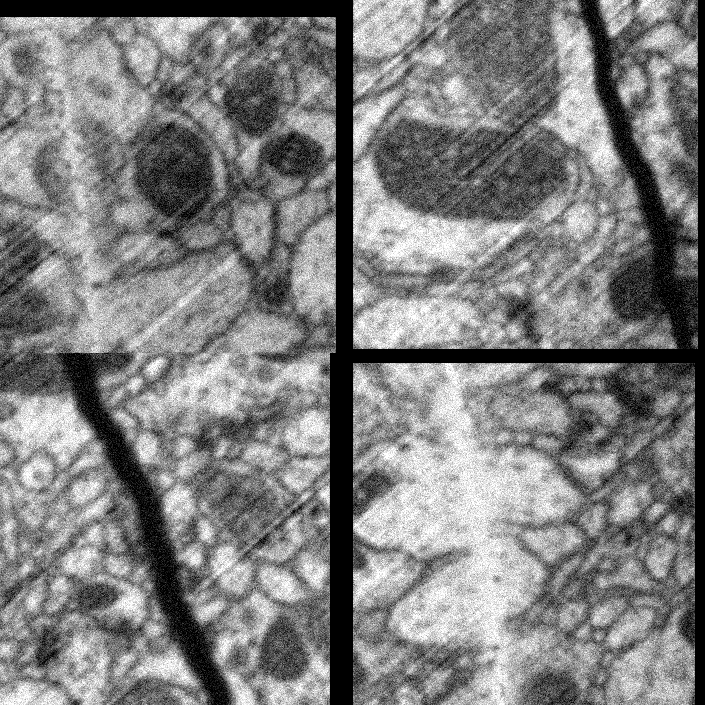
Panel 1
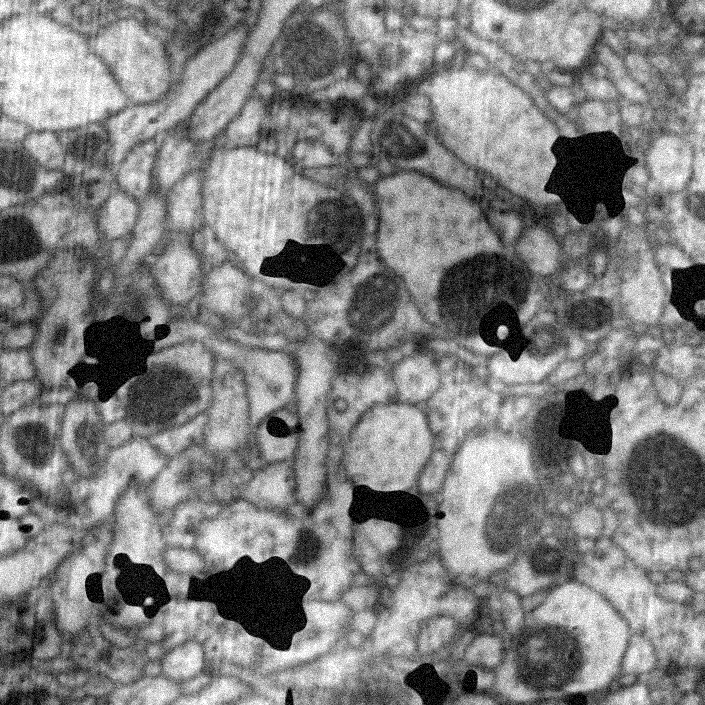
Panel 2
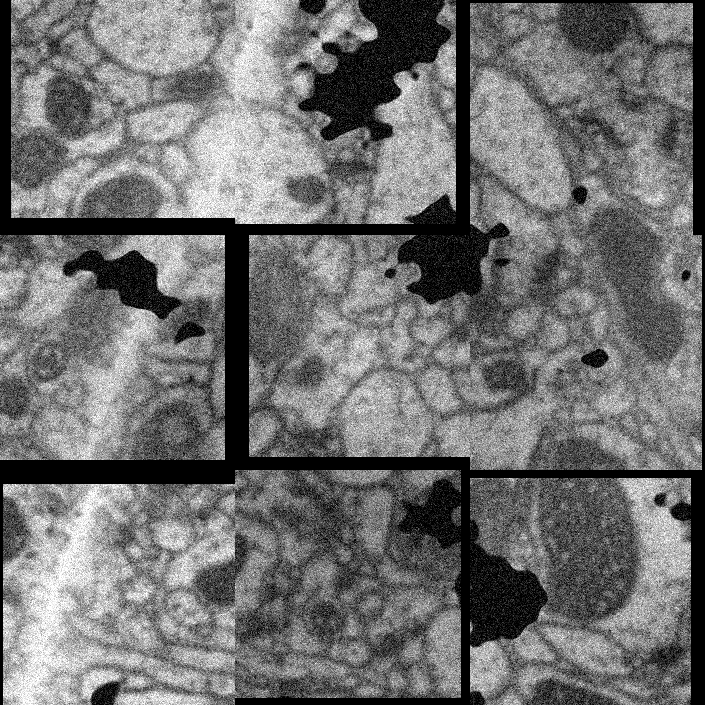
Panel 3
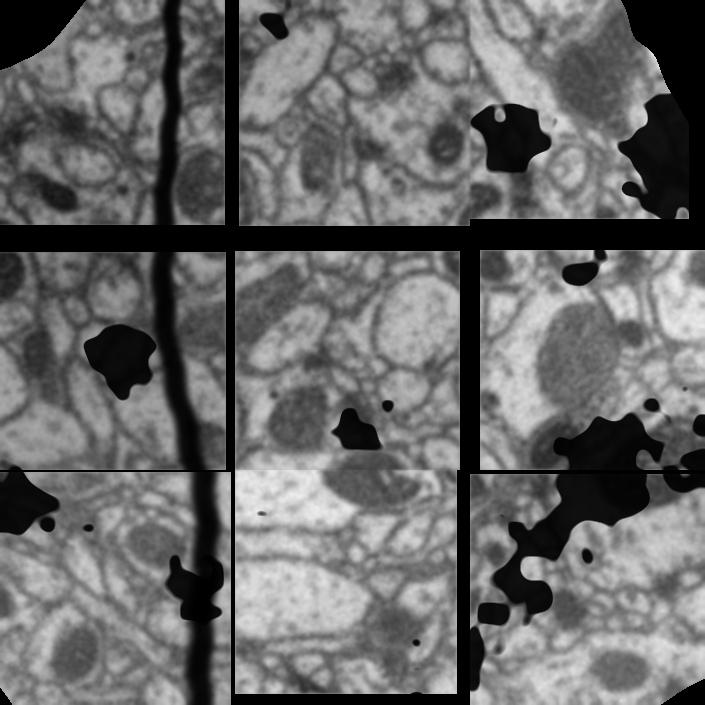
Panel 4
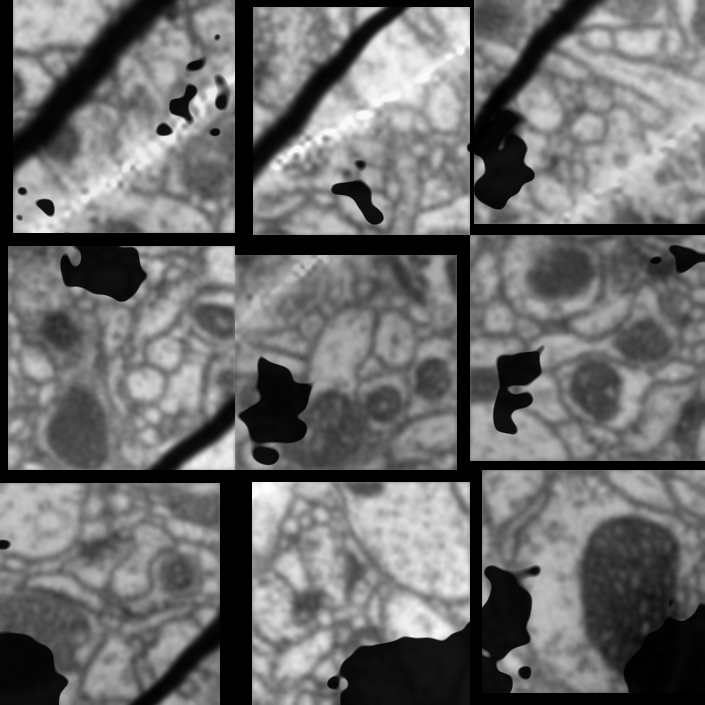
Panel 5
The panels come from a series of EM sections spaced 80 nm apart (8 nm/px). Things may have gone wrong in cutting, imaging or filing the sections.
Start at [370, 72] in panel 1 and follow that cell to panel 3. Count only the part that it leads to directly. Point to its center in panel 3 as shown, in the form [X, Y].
[530, 645]

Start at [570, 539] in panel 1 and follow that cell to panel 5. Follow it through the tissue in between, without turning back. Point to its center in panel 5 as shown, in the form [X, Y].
[443, 109]

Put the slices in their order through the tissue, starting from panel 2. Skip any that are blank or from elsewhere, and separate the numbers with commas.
2, 4, 5, 3, 1

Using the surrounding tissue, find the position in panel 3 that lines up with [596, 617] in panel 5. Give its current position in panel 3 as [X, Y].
[622, 516]

